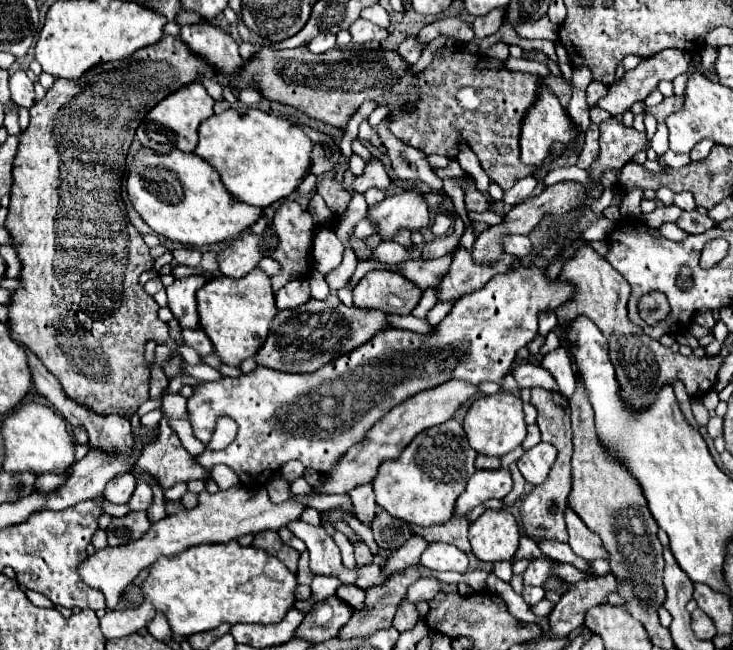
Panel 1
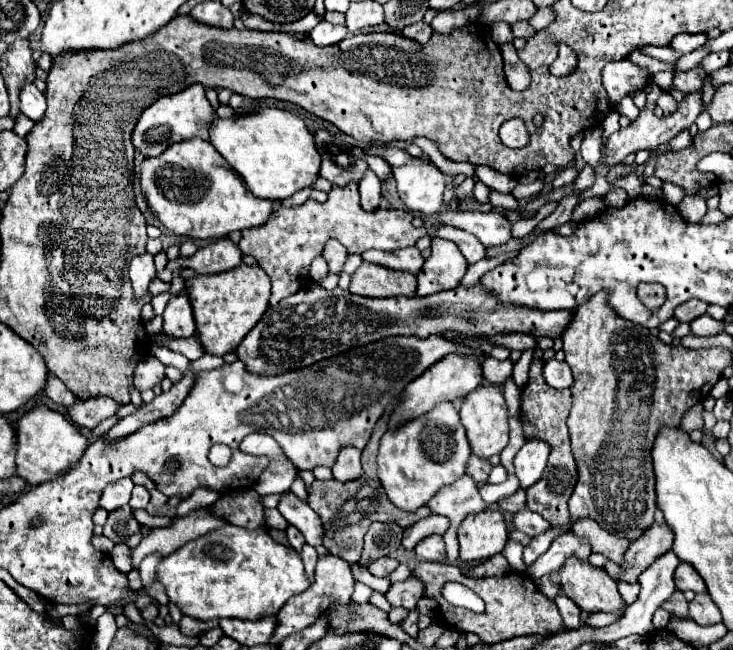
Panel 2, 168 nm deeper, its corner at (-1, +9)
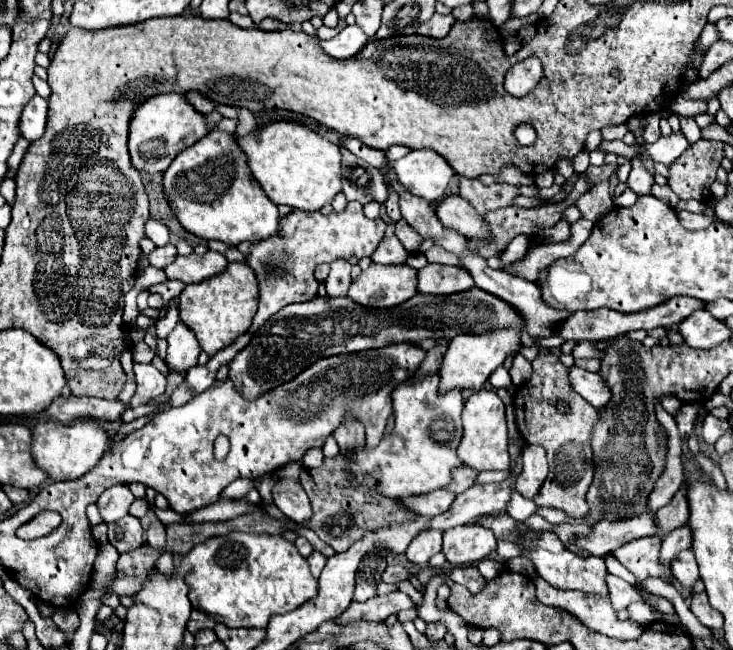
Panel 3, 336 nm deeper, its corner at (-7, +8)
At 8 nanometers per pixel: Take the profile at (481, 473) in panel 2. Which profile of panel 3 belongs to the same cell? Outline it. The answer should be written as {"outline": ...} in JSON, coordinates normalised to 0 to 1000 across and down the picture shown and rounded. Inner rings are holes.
{"outline":[[[622,718],[619,725],[617,725],[617,740],[608,746],[608,752],[614,755],[614,758],[630,758],[630,755],[636,755],[638,749],[644,749],[647,746],[647,740],[649,740],[649,731],[652,731],[652,725],[641,725],[638,718]]]}

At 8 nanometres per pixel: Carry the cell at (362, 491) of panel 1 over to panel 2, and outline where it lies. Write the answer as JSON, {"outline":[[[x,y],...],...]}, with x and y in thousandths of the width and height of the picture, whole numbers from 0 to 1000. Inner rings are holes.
{"outline":[[[472,686],[469,692],[464,692],[461,708],[453,720],[456,735],[461,735],[464,742],[480,742],[486,735],[494,735],[494,714],[491,714],[491,692]]]}

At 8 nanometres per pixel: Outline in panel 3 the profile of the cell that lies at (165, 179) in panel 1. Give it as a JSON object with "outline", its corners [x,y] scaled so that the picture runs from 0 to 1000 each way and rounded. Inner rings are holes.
{"outline":[[[286,202],[270,220],[248,232],[224,266],[229,312],[248,349],[273,368],[297,368],[311,377],[355,371],[374,362],[382,328],[347,275],[338,242],[308,202]]]}

